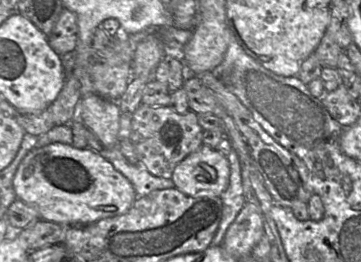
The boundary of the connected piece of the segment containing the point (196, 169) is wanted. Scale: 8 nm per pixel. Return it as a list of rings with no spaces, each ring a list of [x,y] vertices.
[[[201,145],[176,165],[172,181],[187,196],[220,196],[229,185],[230,173],[228,156]]]

